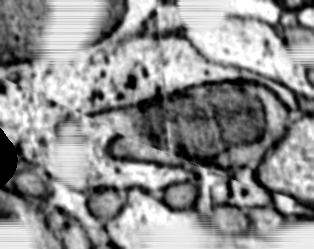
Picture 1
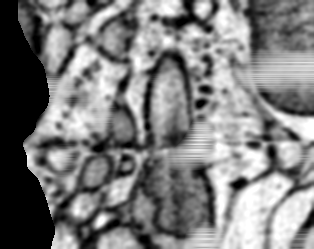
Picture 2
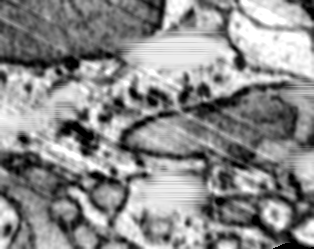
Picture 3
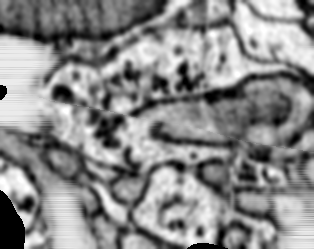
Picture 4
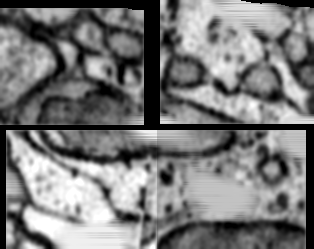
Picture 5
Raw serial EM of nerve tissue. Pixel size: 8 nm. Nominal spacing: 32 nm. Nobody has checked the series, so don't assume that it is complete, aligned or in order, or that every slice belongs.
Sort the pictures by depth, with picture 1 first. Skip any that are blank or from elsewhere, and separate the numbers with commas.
1, 5, 2, 3, 4

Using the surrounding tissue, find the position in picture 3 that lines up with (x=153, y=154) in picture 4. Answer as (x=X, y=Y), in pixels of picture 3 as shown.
(x=127, y=164)

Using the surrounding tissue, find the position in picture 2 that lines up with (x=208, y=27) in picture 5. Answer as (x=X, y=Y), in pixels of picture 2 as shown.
(x=75, y=107)

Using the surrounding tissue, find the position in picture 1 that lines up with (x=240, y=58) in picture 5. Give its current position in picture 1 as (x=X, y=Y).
(x=131, y=221)

